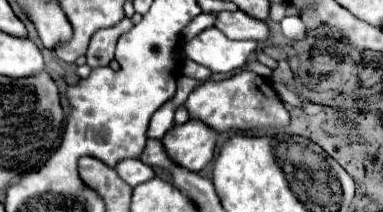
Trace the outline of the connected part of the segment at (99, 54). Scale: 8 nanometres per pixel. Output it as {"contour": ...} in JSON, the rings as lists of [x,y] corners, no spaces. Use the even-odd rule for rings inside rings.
{"contour":[[[124,18],[122,22],[118,22],[112,28],[106,30],[98,30],[88,46],[86,58],[88,58],[88,66],[90,68],[100,68],[100,66],[108,66],[110,60],[114,60],[114,48],[118,38],[128,32],[132,28],[132,18]]]}

